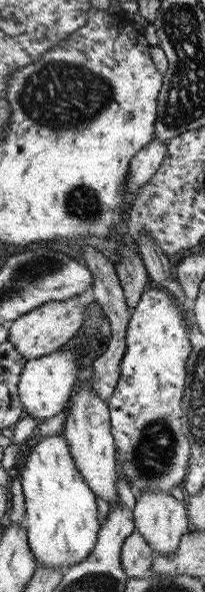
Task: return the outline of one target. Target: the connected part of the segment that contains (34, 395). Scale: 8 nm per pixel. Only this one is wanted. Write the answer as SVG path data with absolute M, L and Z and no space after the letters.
M71 342L44 357L27 360L17 385L25 415L30 415L41 422L63 412L70 400L72 390L76 386L83 357L85 357L85 351L81 349L81 345Z

